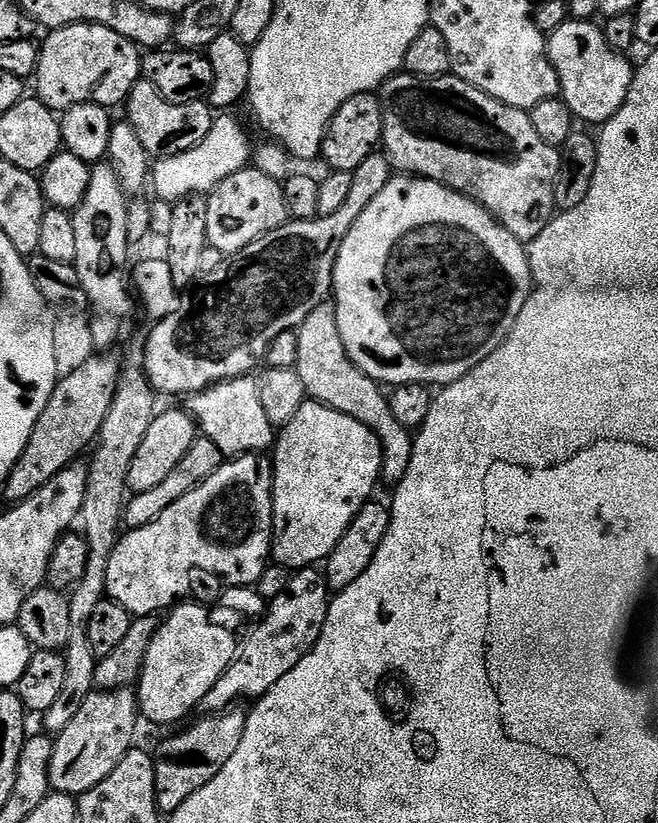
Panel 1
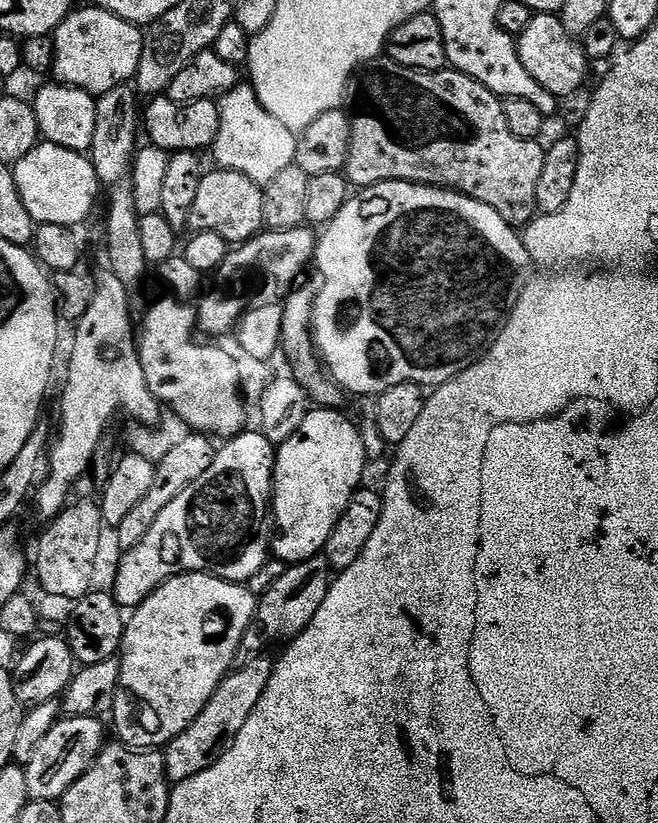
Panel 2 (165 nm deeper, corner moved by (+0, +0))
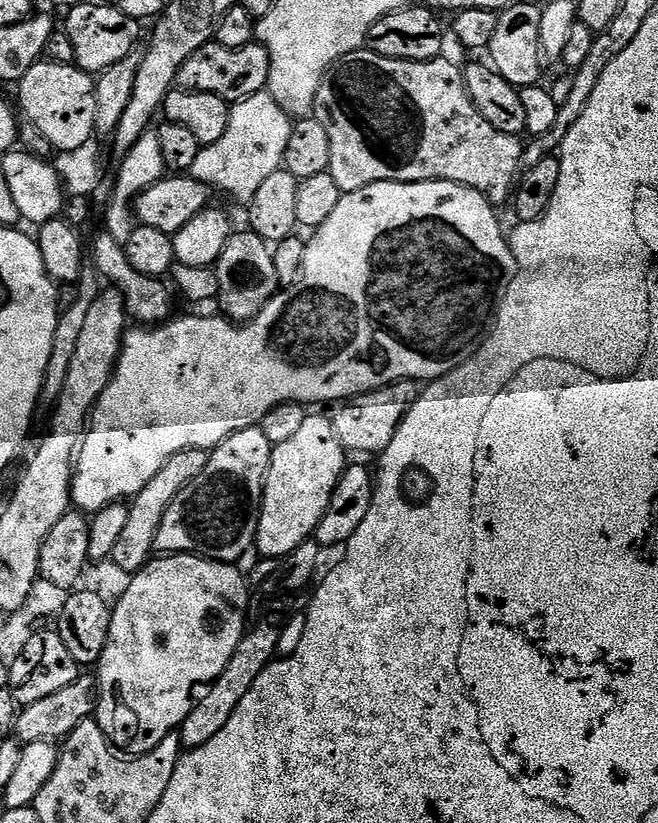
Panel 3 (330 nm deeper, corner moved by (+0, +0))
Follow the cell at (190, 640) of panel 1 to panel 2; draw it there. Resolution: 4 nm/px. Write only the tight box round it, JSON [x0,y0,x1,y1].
[110,572,257,750]

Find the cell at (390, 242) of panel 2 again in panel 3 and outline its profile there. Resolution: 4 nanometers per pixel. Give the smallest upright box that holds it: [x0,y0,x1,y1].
[72,182,517,514]

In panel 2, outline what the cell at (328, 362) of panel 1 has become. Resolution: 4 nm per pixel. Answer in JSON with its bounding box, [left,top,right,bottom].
[280,276,346,409]

